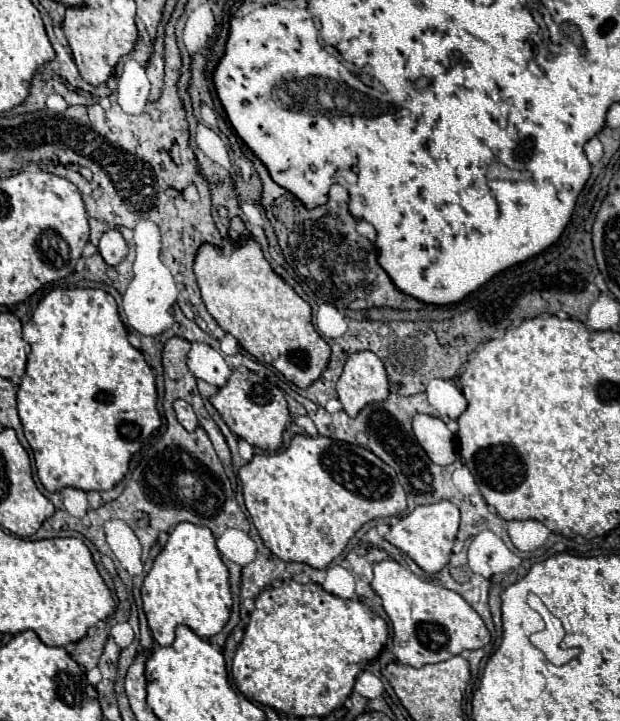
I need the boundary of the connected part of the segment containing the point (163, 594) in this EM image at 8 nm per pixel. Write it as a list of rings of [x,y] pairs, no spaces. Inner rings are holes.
[[[182,522],[170,532],[166,546],[144,578],[142,602],[152,638],[158,646],[170,646],[174,642],[178,624],[190,626],[200,638],[210,638],[226,626],[232,608],[228,568],[220,558],[210,528]]]

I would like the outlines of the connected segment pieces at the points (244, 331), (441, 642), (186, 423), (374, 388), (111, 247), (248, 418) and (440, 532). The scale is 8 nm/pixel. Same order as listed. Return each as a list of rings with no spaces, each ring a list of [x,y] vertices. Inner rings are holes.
[[[238,216],[230,220],[228,244],[232,246],[230,256],[224,256],[224,250],[214,244],[202,244],[198,248],[194,274],[202,292],[202,302],[222,330],[232,334],[250,356],[274,366],[298,388],[310,386],[320,378],[330,358],[330,346],[312,326],[310,304],[272,270],[260,244]],[[242,236],[248,238],[244,244],[240,244]]]
[[[384,560],[384,562],[374,564],[374,580],[370,586],[382,598],[382,606],[392,622],[392,628],[394,628],[394,638],[392,638],[394,648],[392,650],[402,664],[420,668],[424,664],[436,664],[436,662],[450,660],[452,656],[462,654],[464,650],[476,650],[490,642],[490,632],[484,626],[482,618],[460,594],[446,590],[444,586],[420,580],[412,570],[400,566],[396,560]]]
[[[176,400],[174,402],[174,410],[176,410],[176,416],[178,416],[178,422],[188,430],[188,432],[194,432],[196,426],[198,426],[198,420],[196,420],[196,414],[192,410],[192,406],[184,400]]]
[[[368,350],[350,354],[336,390],[346,414],[354,418],[366,404],[386,400],[390,394],[384,364]]]
[[[114,228],[104,232],[104,236],[100,238],[100,246],[98,246],[102,258],[106,260],[106,264],[116,266],[120,260],[124,260],[128,256],[128,246],[126,240],[122,238],[122,234]]]
[[[234,370],[228,384],[210,396],[212,406],[220,412],[232,434],[246,440],[248,444],[274,452],[282,446],[282,434],[288,422],[288,406],[280,388],[268,384],[250,370]]]
[[[440,500],[436,504],[418,506],[408,516],[396,520],[384,538],[390,544],[394,544],[396,548],[400,548],[406,556],[410,556],[424,572],[434,574],[434,572],[440,572],[448,564],[448,558],[450,558],[452,546],[454,546],[454,538],[458,532],[458,524],[460,524],[458,506],[448,500]]]

